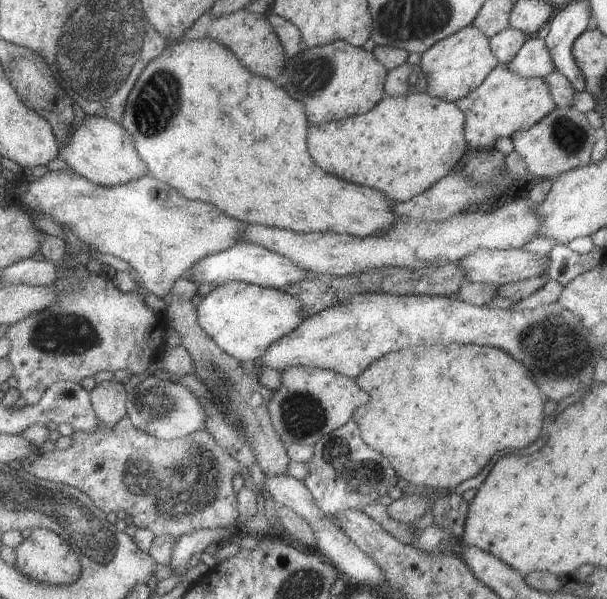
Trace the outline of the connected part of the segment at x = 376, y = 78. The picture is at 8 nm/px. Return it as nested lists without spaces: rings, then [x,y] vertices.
[[[338,39],[317,47],[306,48],[285,61],[282,87],[304,104],[308,124],[322,124],[342,120],[368,112],[385,96],[383,84],[389,70],[374,55],[362,47],[355,47]]]

